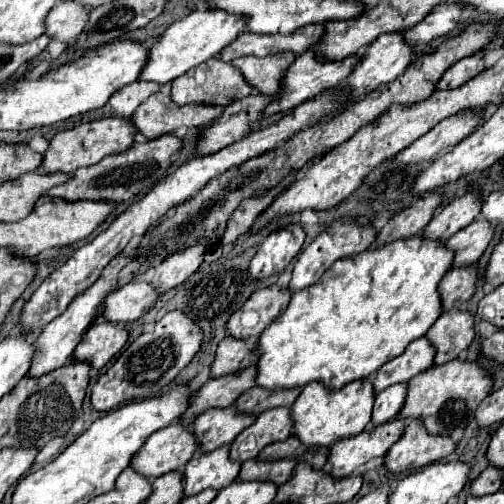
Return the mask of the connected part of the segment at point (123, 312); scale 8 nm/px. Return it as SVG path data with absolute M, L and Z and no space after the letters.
M132 281L118 291L110 293L104 303L104 319L116 321L116 323L128 323L140 319L144 313L148 313L158 301L158 291L150 283L144 281Z

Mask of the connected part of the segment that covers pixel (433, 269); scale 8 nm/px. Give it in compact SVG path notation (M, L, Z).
M416 233L408 239L398 239L394 243L388 243L384 247L376 247L376 249L368 249L368 251L362 251L358 255L352 255L352 257L344 257L344 259L338 259L324 275L318 283L310 285L308 289L302 289L298 293L294 293L288 309L276 319L272 321L266 331L262 333L260 337L260 347L258 347L258 377L256 377L256 383L262 385L262 387L268 387L268 389L290 389L290 387L300 387L300 385L308 385L310 381L322 381L326 387L330 389L338 389L350 381L356 381L356 379L364 379L364 377L370 377L372 373L376 373L384 363L388 363L390 359L398 357L404 353L406 345L412 343L414 339L426 335L426 331L436 323L436 319L442 315L442 301L440 301L440 293L438 293L438 283L442 281L442 277L448 273L448 269L452 267L452 259L454 259L454 251L444 247L444 243L436 241L436 239L426 239L422 233Z

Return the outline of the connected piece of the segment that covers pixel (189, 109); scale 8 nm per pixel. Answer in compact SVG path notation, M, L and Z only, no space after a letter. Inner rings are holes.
M152 93L136 111L134 127L146 137L156 139L180 127L202 127L220 117L224 107L210 105L176 105L164 93Z

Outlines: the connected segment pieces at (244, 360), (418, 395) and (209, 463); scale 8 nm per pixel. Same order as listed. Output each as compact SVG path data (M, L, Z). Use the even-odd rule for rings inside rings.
M226 337L216 351L216 359L212 365L212 377L222 377L222 375L228 375L228 373L234 373L234 371L240 371L252 365L256 347L258 343L248 343L244 339Z
M454 359L450 363L430 367L408 381L408 397L398 417L422 417L432 435L452 435L456 423L458 427L466 427L474 419L476 407L492 391L492 387L494 377L488 375L476 361Z
M230 445L192 457L184 469L184 495L196 495L204 489L228 487L240 473L240 463L230 461Z

